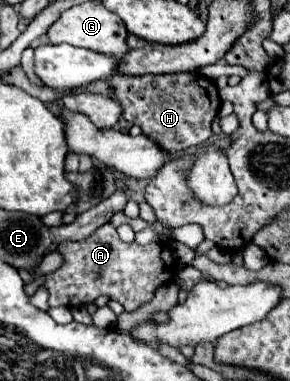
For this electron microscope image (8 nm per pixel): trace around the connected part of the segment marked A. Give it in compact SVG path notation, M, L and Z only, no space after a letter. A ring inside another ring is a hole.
M103 225L99 227L93 235L89 235L83 241L63 241L57 251L63 255L63 265L55 271L45 275L43 287L49 291L49 305L65 305L65 307L79 307L79 305L89 305L93 303L99 295L109 295L111 299L123 303L125 311L135 311L141 303L147 303L153 299L155 291L161 285L167 285L173 275L175 275L175 255L167 245L161 243L149 243L149 245L139 245L139 243L123 243L117 235L117 229L113 225Z

